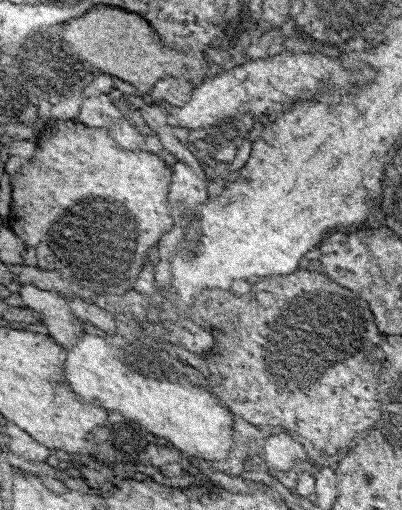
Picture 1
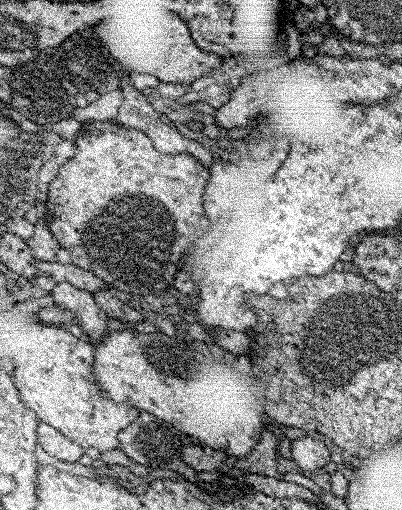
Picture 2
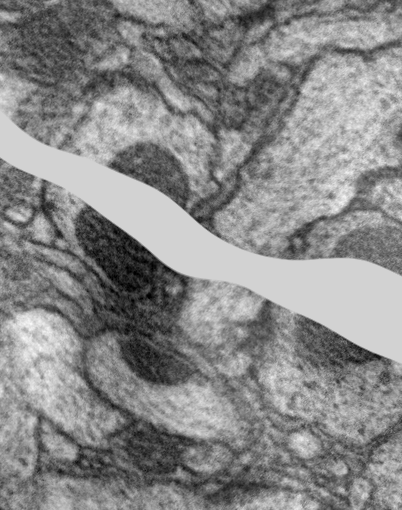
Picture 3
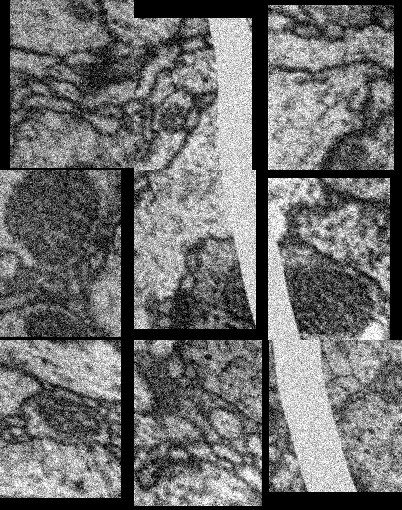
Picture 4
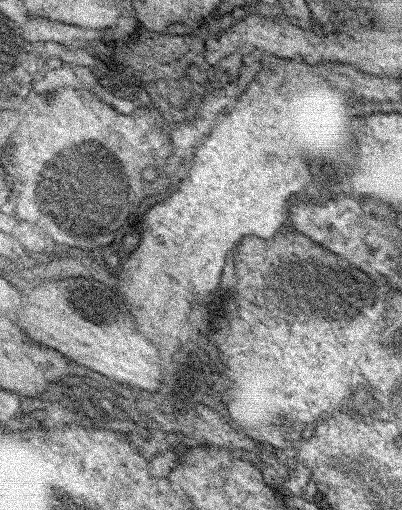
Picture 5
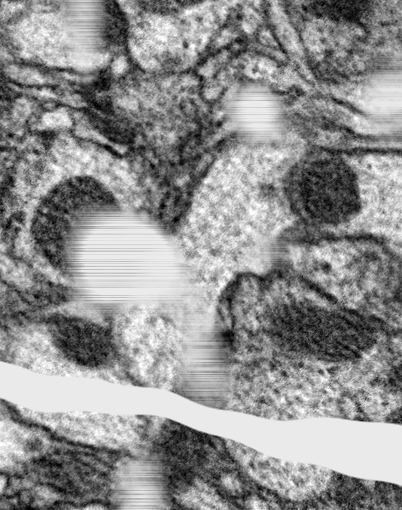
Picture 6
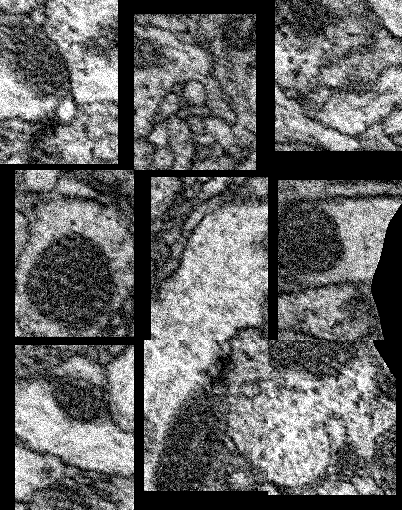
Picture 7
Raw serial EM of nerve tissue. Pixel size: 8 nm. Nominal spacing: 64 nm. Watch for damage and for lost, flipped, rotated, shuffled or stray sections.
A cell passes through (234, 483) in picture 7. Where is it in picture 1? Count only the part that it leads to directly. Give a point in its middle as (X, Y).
(281, 452)

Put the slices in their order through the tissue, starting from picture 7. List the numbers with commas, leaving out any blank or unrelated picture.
7, 6, 5, 4, 3, 2, 1

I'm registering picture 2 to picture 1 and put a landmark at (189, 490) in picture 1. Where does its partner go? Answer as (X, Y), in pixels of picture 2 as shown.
(223, 490)

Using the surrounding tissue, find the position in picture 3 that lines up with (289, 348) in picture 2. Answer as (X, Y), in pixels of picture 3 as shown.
(284, 340)

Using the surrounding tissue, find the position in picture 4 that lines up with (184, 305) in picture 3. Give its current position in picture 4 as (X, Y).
(104, 278)

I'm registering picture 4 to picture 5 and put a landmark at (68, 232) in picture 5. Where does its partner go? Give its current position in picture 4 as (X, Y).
(37, 256)

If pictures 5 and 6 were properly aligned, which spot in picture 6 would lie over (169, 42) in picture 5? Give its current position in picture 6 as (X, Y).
(165, 81)

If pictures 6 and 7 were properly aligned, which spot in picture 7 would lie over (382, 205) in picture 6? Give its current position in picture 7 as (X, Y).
(366, 250)

